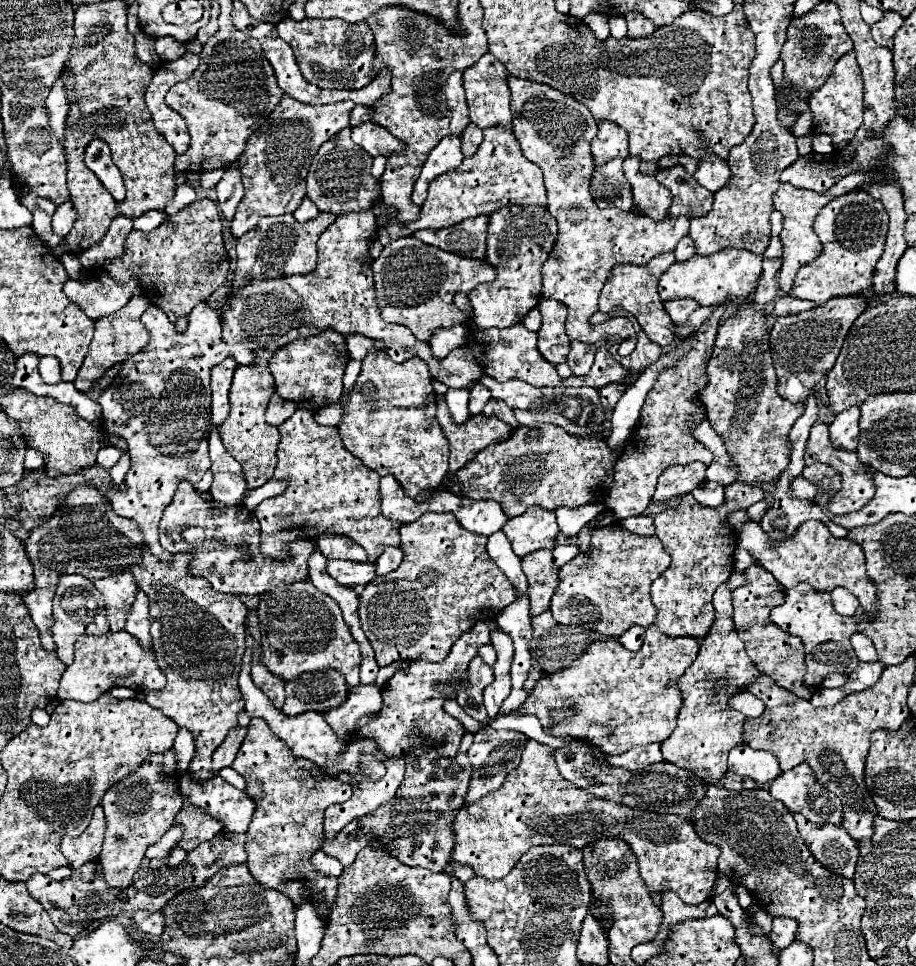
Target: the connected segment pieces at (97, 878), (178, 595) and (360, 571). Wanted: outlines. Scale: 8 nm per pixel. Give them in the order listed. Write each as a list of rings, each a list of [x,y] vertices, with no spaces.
[[[88,861],[80,869],[72,871],[72,877],[68,881],[52,881],[48,875],[38,875],[26,881],[30,893],[44,905],[48,915],[52,917],[52,923],[56,925],[58,931],[66,935],[80,935],[88,923],[106,919],[108,915],[116,915],[118,911],[162,911],[166,903],[170,901],[170,891],[168,891],[168,881],[162,881],[160,877],[154,877],[154,883],[148,885],[148,889],[112,889],[106,885],[102,877],[102,867],[98,861]]]
[[[90,485],[74,489],[44,527],[30,531],[24,545],[34,563],[36,589],[34,593],[22,595],[22,599],[40,631],[42,647],[50,653],[56,651],[50,627],[54,623],[52,597],[60,575],[76,573],[94,581],[126,569],[134,573],[138,587],[150,597],[154,655],[168,679],[162,691],[144,693],[146,703],[154,705],[154,709],[160,709],[178,727],[186,727],[194,735],[196,751],[188,767],[192,781],[204,783],[212,779],[212,753],[228,731],[238,725],[238,713],[244,711],[238,675],[246,651],[246,605],[236,595],[214,591],[210,581],[188,571],[194,549],[176,553],[170,563],[154,557],[136,521],[116,515],[106,497]]]
[[[330,559],[326,563],[326,571],[340,585],[346,585],[346,587],[348,585],[366,585],[370,579],[374,579],[376,565],[374,563],[354,563],[354,561]]]

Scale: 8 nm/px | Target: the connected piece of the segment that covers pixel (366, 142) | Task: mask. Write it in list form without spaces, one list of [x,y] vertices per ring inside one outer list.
[[[368,121],[366,125],[354,127],[352,141],[362,145],[362,149],[366,149],[372,157],[378,157],[378,155],[388,157],[390,153],[398,153],[398,149],[402,149],[402,143],[388,129],[382,129],[372,121]]]

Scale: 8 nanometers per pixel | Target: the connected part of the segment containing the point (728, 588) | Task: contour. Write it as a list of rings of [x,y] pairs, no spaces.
[[[734,571],[730,575],[730,581],[726,581],[726,585],[720,585],[716,589],[712,601],[716,609],[716,619],[708,635],[700,643],[696,661],[678,679],[678,687],[682,693],[678,727],[666,741],[662,741],[664,761],[692,771],[706,785],[724,777],[724,773],[728,771],[726,759],[730,749],[746,743],[746,739],[742,737],[746,715],[742,715],[736,709],[730,709],[728,699],[742,693],[760,675],[758,669],[752,665],[750,657],[746,655],[746,649],[738,639],[732,621],[732,591],[742,585],[746,585],[746,575]]]

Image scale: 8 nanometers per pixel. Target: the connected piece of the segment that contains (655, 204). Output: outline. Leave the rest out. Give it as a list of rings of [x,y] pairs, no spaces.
[[[636,157],[624,159],[624,175],[632,185],[634,191],[634,203],[640,205],[648,217],[654,221],[668,219],[668,209],[672,205],[672,193],[656,181],[652,175],[642,175],[638,171],[640,161]]]

